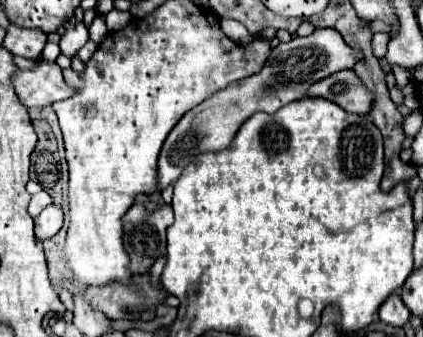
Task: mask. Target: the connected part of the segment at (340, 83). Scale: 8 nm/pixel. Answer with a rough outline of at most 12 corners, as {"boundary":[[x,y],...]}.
{"boundary":[[338,71],[308,93],[368,115],[374,95],[354,71]]}

